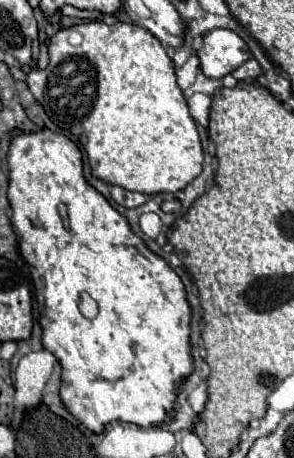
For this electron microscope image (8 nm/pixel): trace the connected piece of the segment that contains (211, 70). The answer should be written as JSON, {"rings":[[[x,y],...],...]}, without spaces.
{"rings":[[[230,29],[208,33],[208,37],[204,37],[204,47],[196,55],[200,57],[204,75],[212,79],[222,79],[252,57],[246,41]]]}

